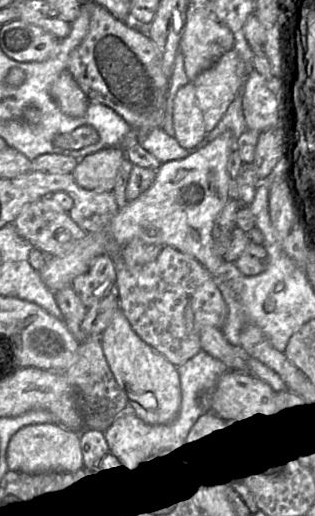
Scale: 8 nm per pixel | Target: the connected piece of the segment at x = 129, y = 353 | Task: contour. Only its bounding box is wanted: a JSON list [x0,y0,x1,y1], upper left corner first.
[100,308,182,425]

